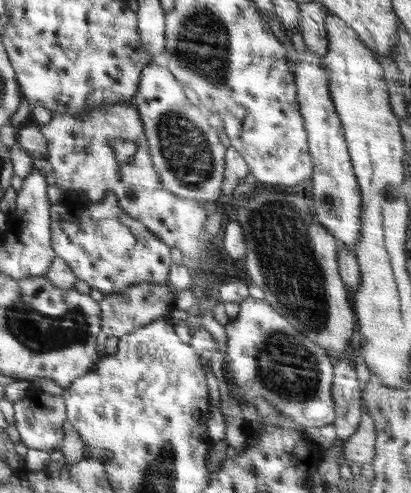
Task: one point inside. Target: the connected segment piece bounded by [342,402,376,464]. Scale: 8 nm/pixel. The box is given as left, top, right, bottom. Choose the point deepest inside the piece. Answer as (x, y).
(360, 448)

